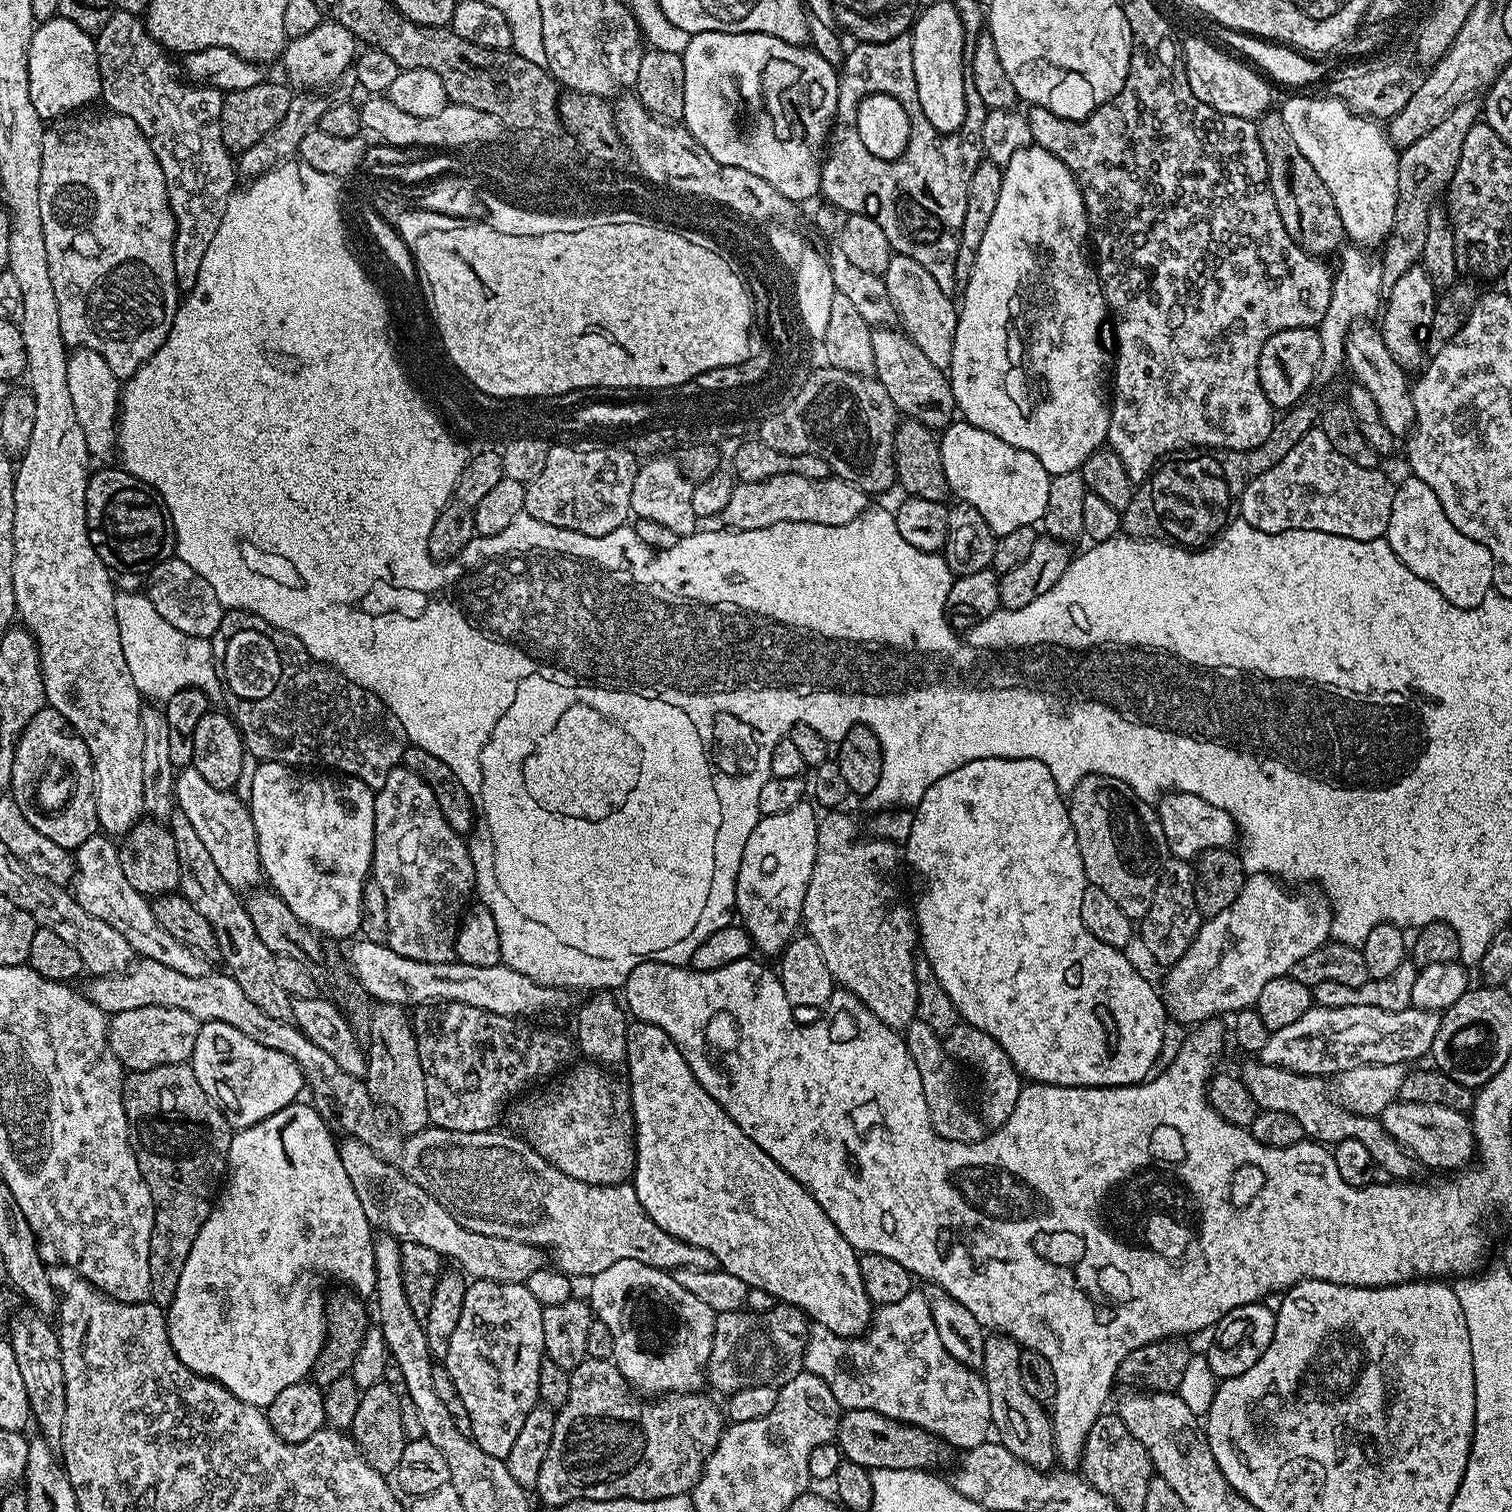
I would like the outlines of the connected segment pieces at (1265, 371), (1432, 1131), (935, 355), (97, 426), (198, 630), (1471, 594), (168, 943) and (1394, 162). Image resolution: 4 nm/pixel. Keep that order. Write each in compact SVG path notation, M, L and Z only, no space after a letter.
M1291 328L1274 334L1262 346L1258 358L1258 378L1273 409L1287 410L1305 399L1308 387L1318 376L1322 342L1316 328Z
M1398 1098L1390 1106L1386 1106L1386 1110L1378 1119L1386 1134L1390 1134L1390 1138L1394 1138L1415 1156L1423 1167L1425 1164L1428 1168L1456 1170L1465 1163L1463 1160L1471 1152L1473 1155L1472 1122L1465 1113L1458 1110L1433 1104L1415 1104Z
M892 255L883 278L902 331L911 338L914 346L918 346L918 350L922 350L922 354L926 354L926 358L930 358L930 362L934 362L934 366L946 370L952 361L958 315L957 305L952 305L953 297L942 294L942 286L934 282L934 274L930 274L926 266L914 262L914 258Z
M76 346L67 353L66 386L70 389L70 402L74 402L74 418L82 426L82 438L86 438L89 457L108 456L117 451L116 434L122 395L121 377L106 366L106 358L94 350Z
M173 556L153 565L149 569L148 578L150 580L146 595L170 626L184 634L190 634L191 637L211 639L221 625L226 610L218 602L218 596L211 589L210 582L202 574L195 573L186 562Z
M1405 475L1401 484L1395 485L1394 506L1390 510L1390 522L1386 539L1394 554L1418 578L1430 582L1448 599L1449 604L1459 608L1476 608L1493 591L1492 555L1486 546L1466 538L1446 518L1438 494L1426 486L1417 476Z
M97 834L86 838L86 842L82 842L82 846L75 849L74 859L76 862L74 895L87 914L102 919L122 934L137 957L162 962L162 966L170 966L170 970L179 970L182 974L208 975L209 961L189 944L178 942L174 934L162 930L162 926L158 926L158 918L154 918L152 913L149 897L134 890L129 882L126 882L126 877L119 866L117 845L107 835Z
M1292 96L1278 108L1282 122L1286 122L1286 130L1294 137L1298 150L1302 150L1306 162L1314 166L1314 171L1322 182L1326 182L1326 190L1330 190L1330 198L1334 198L1334 206L1338 210L1338 218L1342 218L1344 235L1353 245L1383 245L1394 226L1394 210L1398 206L1398 162L1397 149L1388 138L1387 131L1377 121L1360 116L1351 111L1344 101L1335 96Z

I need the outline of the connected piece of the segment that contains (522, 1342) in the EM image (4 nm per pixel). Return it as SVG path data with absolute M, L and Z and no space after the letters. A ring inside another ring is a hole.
M473 1279L465 1290L465 1302L462 1305L461 1318L454 1334L450 1336L450 1348L442 1361L470 1414L470 1435L486 1454L507 1461L518 1433L526 1423L526 1414L540 1399L538 1394L538 1370L541 1360L545 1359L544 1339L542 1338L542 1314L544 1308L530 1294L527 1283L507 1284Z

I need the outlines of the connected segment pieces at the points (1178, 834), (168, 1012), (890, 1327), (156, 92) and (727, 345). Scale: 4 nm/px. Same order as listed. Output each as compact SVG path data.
M1168 790L1159 797L1160 805L1154 811L1162 826L1162 834L1166 834L1166 846L1175 859L1195 861L1204 851L1215 848L1231 849L1238 840L1238 829L1234 818L1226 814L1218 806L1210 806L1206 798L1189 792Z
M138 1006L138 1010L111 1013L108 1021L108 1045L128 1072L154 1070L154 1066L191 1061L194 1042L198 1042L201 1021L186 1010L170 1006Z
M914 1290L906 1294L902 1302L877 1307L863 1336L839 1336L825 1328L813 1327L804 1347L803 1367L830 1386L841 1409L857 1408L886 1414L886 1418L901 1420L934 1434L953 1449L967 1450L989 1439L992 1420L986 1382L979 1371L962 1366L962 1362L946 1354L938 1330L934 1330L934 1318L930 1318L930 1306L923 1291Z
M113 11L110 22L102 26L95 37L96 55L100 62L100 94L111 111L130 118L150 142L158 162L162 166L162 174L166 178L168 201L176 219L176 237L174 238L174 274L176 287L187 294L194 290L194 282L198 282L198 270L202 270L202 258L206 258L206 250L214 234L218 234L218 226L222 226L222 214L226 214L228 201L237 187L238 173L233 153L222 142L220 115L224 105L225 93L213 88L202 88L198 84L189 84L175 76L176 68L172 65L173 57L164 45L157 42L148 33L147 23L135 12Z
M411 213L408 218L402 218L399 225L401 237L405 240L406 246L412 251L412 256L416 262L419 275L428 283L426 289L427 299L430 301L430 312L434 317L436 324L435 335L440 336L441 346L448 360L455 366L466 379L473 384L478 391L485 392L488 395L497 396L499 399L527 399L528 397L547 397L564 396L567 392L576 392L579 388L658 388L656 390L667 390L674 388L679 384L690 383L695 381L696 376L704 371L714 370L715 368L732 367L735 364L743 365L748 356L748 335L752 332L752 316L754 317L754 301L750 291L750 285L742 275L741 269L731 264L725 253L719 247L714 248L711 243L698 246L697 244L688 244L688 239L680 236L672 236L671 230L662 230L661 228L649 228L642 222L634 221L631 218L621 224L612 224L608 228L592 228L586 234L580 232L577 236L557 237L544 236L542 238L517 238L512 235L502 235L498 230L488 228L472 228L462 226L462 222L446 220L444 217L429 217L426 213Z

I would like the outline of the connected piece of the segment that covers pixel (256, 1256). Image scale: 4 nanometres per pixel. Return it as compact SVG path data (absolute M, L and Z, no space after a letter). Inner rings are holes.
M297 1102L278 1110L278 1114L270 1114L270 1118L254 1126L233 1131L226 1165L230 1175L218 1199L213 1203L212 1212L206 1218L202 1230L198 1230L198 1238L194 1238L194 1246L190 1246L190 1258L186 1258L182 1278L178 1278L178 1290L174 1294L172 1303L166 1308L168 1337L177 1358L192 1372L207 1376L209 1380L217 1380L226 1390L230 1390L230 1394L234 1394L242 1402L253 1404L256 1408L267 1409L268 1405L274 1402L274 1398L278 1398L278 1394L286 1390L286 1386L294 1386L311 1373L324 1345L326 1299L324 1287L331 1280L341 1280L344 1283L341 1285L350 1286L351 1291L361 1298L371 1297L376 1291L372 1245L374 1229L369 1224L366 1214L362 1214L362 1202L358 1202L358 1194L354 1194L354 1186L350 1186L350 1177L346 1175L346 1169L342 1166L337 1141L335 1139L332 1141L332 1132L323 1119L327 1120L311 1103Z

